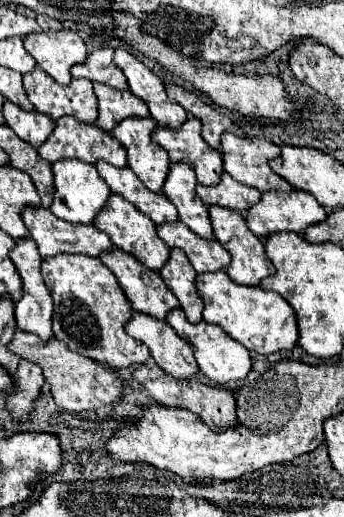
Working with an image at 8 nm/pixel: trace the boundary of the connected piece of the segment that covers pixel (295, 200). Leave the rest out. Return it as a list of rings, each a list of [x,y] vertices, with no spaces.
[[[291,189],[291,191],[265,191],[261,195],[259,203],[249,207],[245,221],[247,221],[247,227],[257,237],[267,237],[269,233],[275,233],[275,231],[303,233],[307,225],[321,223],[321,221],[325,221],[325,217],[327,217],[325,209],[313,199],[313,195],[309,195],[307,191],[301,191],[301,189]]]

